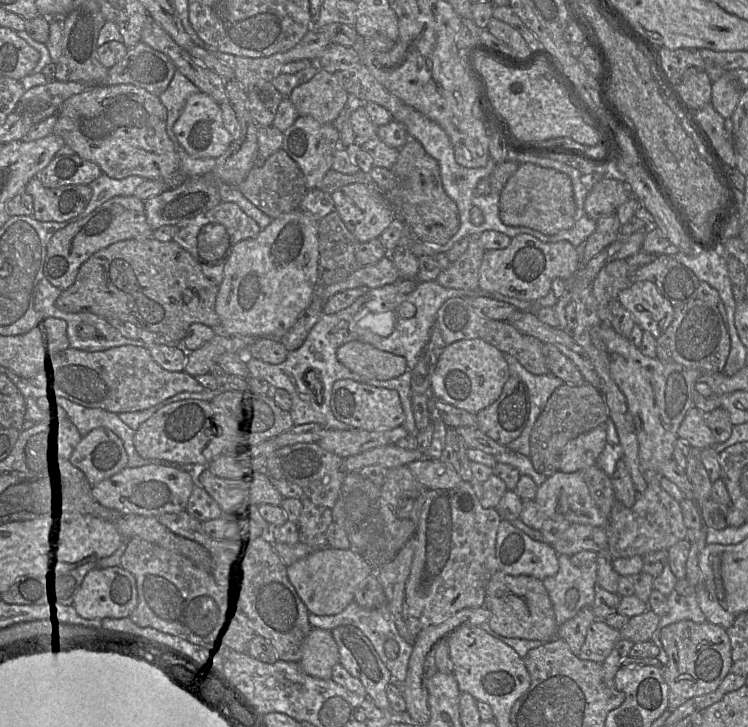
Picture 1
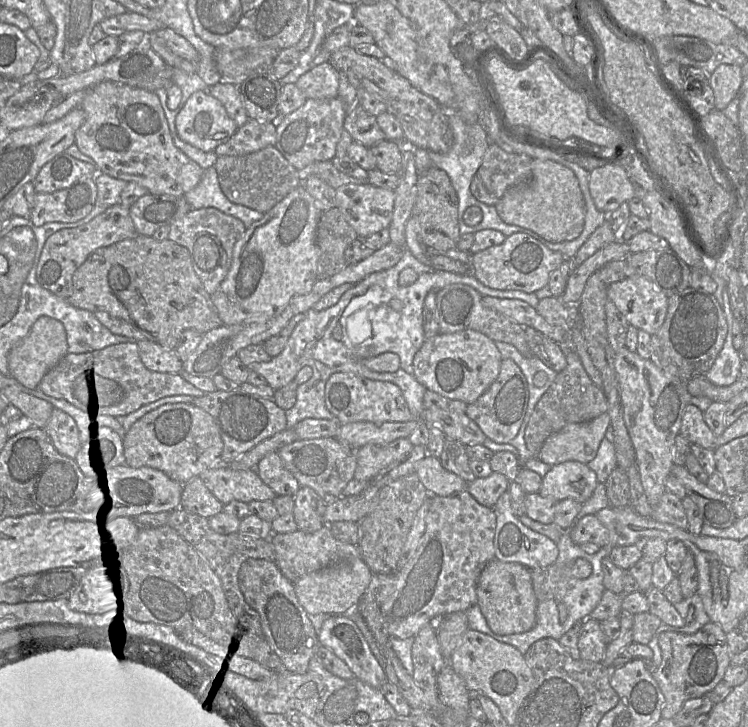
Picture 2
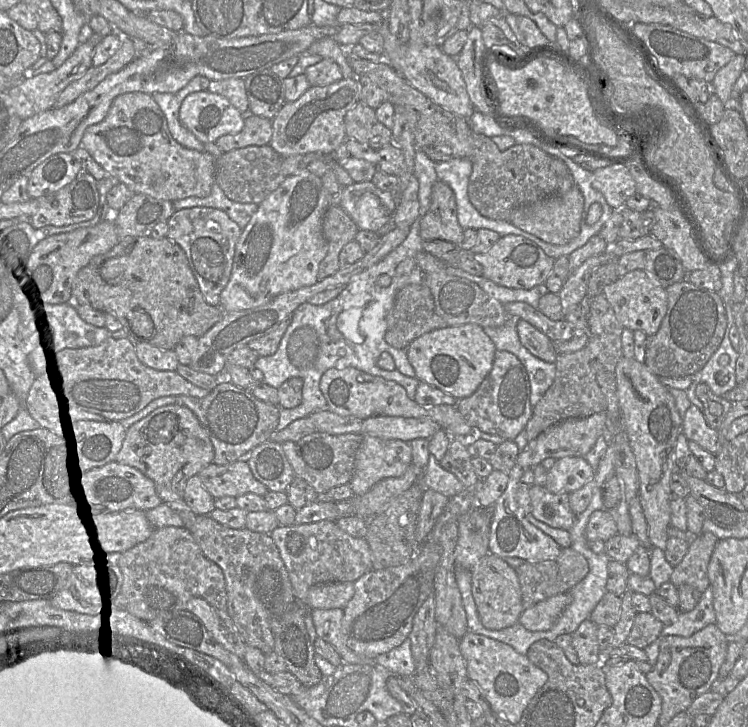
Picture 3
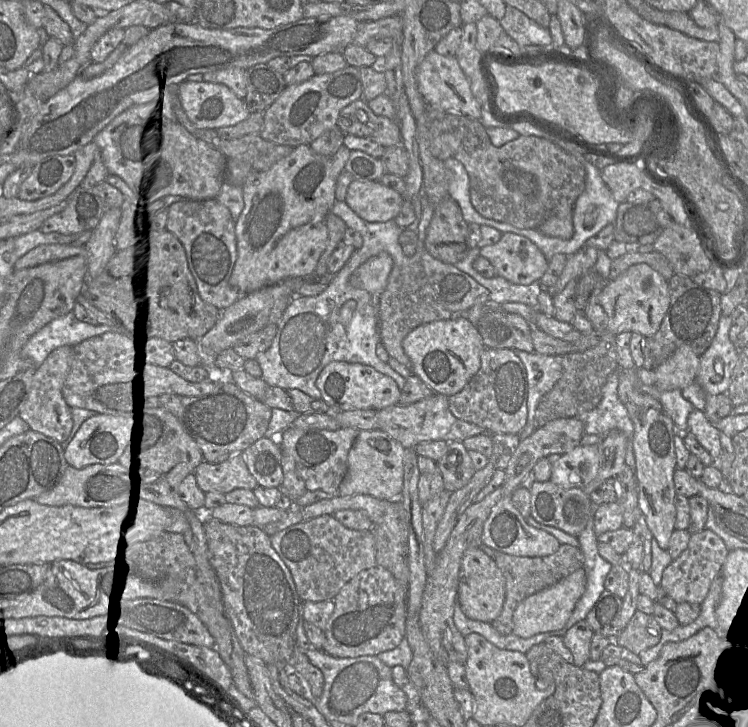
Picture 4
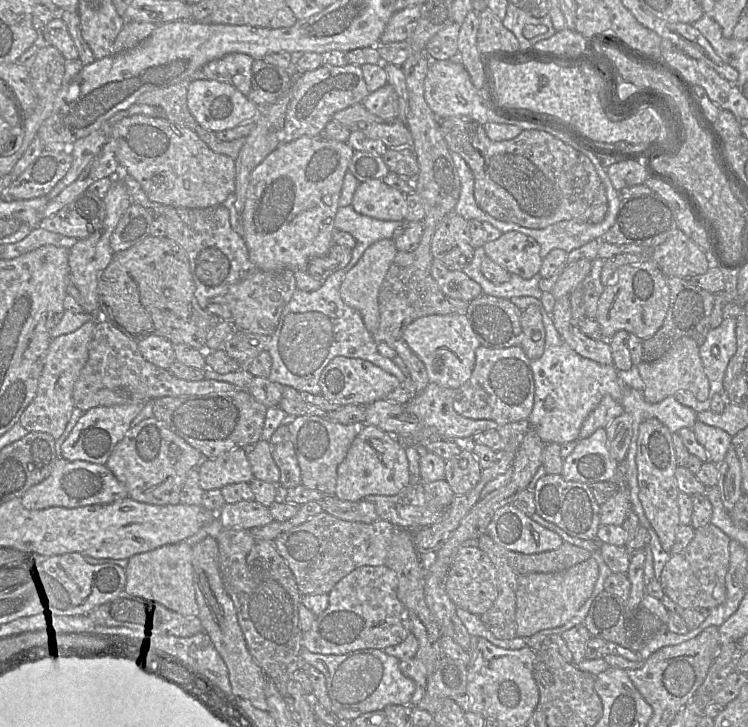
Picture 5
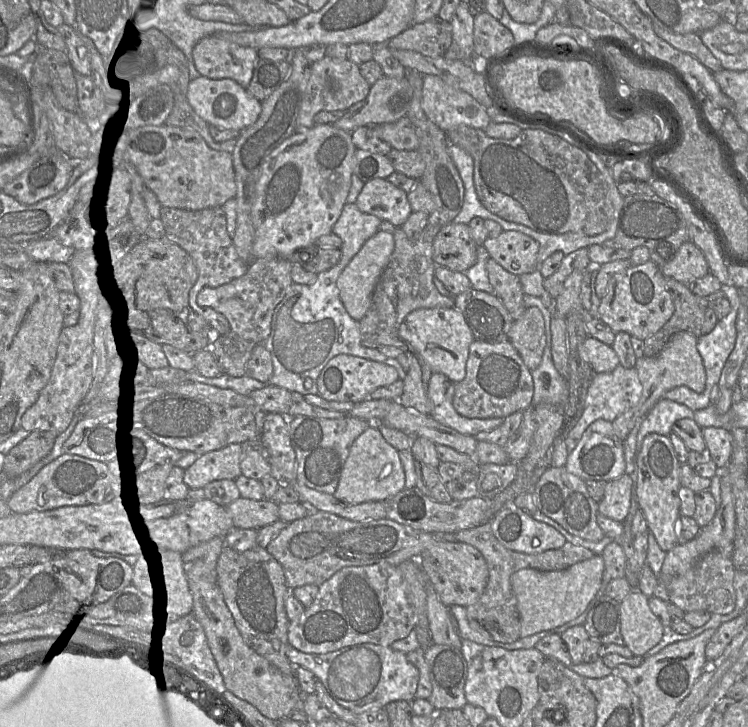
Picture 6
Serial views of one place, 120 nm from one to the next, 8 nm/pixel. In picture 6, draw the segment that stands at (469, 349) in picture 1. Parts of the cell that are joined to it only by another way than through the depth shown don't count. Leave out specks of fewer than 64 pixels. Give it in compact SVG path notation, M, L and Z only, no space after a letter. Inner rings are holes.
M456 307L414 310L401 323L399 335L422 356L433 373L441 373L454 383L465 378L469 348L475 339L463 314Z

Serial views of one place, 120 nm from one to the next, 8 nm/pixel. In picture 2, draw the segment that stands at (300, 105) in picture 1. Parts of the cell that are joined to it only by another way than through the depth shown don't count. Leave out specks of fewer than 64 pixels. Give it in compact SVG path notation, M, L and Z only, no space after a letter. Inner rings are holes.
M329 62L312 68L295 84L306 99L329 100L338 96L338 74Z

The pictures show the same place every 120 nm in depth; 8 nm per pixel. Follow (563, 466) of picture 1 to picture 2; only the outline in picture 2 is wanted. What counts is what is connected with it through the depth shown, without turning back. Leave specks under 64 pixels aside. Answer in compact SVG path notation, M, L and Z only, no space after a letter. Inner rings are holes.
M608 413L586 422L567 424L545 440L538 459L549 466L567 461L588 464L596 457L609 426Z

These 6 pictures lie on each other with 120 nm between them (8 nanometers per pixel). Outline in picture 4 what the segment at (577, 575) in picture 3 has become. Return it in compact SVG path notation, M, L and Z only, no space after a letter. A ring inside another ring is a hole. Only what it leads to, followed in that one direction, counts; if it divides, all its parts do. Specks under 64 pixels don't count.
M561 544L554 554L545 557L520 557L494 552L493 559L505 579L505 601L500 615L490 624L505 636L513 633L514 611L523 600L557 584L585 564L581 549L569 544Z

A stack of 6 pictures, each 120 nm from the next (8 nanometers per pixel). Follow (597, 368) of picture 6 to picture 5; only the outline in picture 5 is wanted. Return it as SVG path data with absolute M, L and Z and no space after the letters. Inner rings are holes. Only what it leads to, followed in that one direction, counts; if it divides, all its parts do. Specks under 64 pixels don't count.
M570 326L562 335L563 340L580 356L602 365L612 365L612 351L609 341L586 336L578 327Z

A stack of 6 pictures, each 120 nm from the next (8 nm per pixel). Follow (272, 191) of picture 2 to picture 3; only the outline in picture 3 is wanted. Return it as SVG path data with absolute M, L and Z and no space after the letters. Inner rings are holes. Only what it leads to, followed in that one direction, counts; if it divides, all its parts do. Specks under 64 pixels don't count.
M268 144L224 152L216 158L215 182L230 200L259 205L285 180L283 158Z

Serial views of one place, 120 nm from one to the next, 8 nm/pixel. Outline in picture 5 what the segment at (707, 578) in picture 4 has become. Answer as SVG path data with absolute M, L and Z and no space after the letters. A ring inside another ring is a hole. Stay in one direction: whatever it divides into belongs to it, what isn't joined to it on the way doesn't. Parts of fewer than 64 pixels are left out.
M711 523L696 529L691 542L679 553L671 555L663 567L658 580L664 594L683 609L712 609L724 603L730 541L723 531Z

